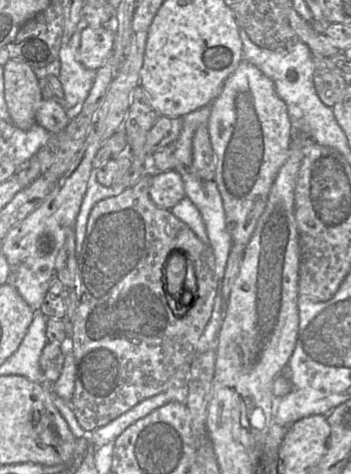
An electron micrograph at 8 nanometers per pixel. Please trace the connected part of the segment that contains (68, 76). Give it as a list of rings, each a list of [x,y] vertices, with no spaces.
[[[81,18],[77,29],[68,41],[63,41],[58,59],[61,63],[58,76],[64,90],[61,103],[65,109],[79,108],[88,97],[96,77],[96,70],[86,68],[80,61],[81,32],[88,27]]]

